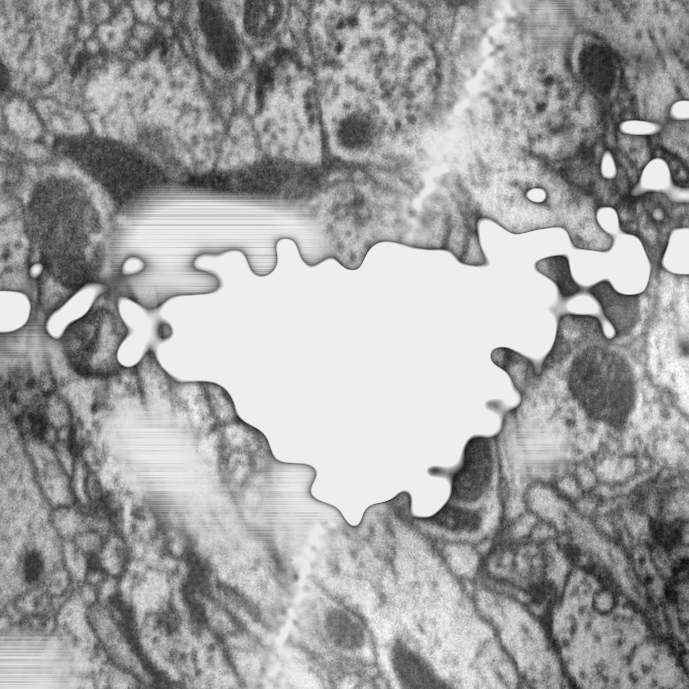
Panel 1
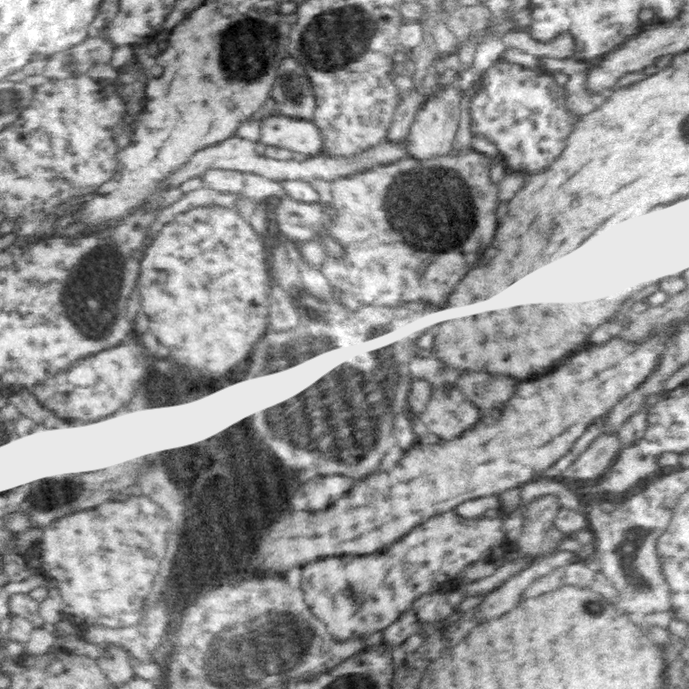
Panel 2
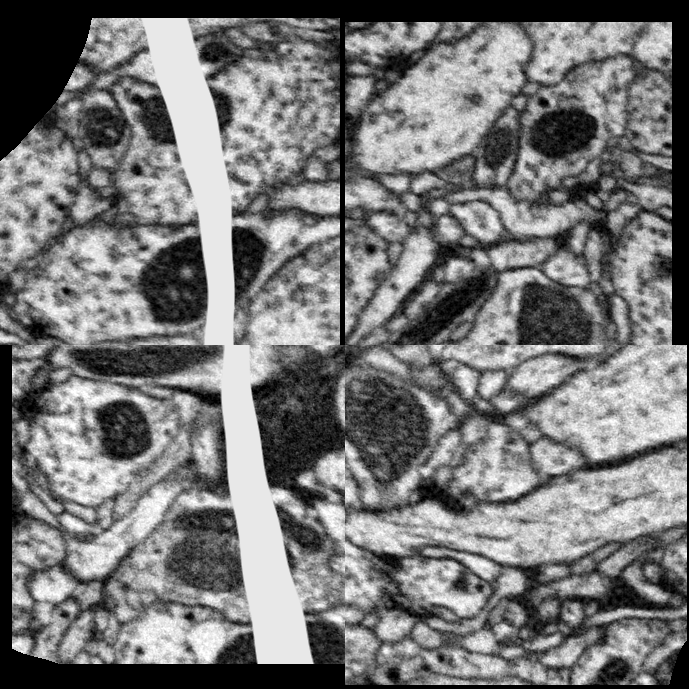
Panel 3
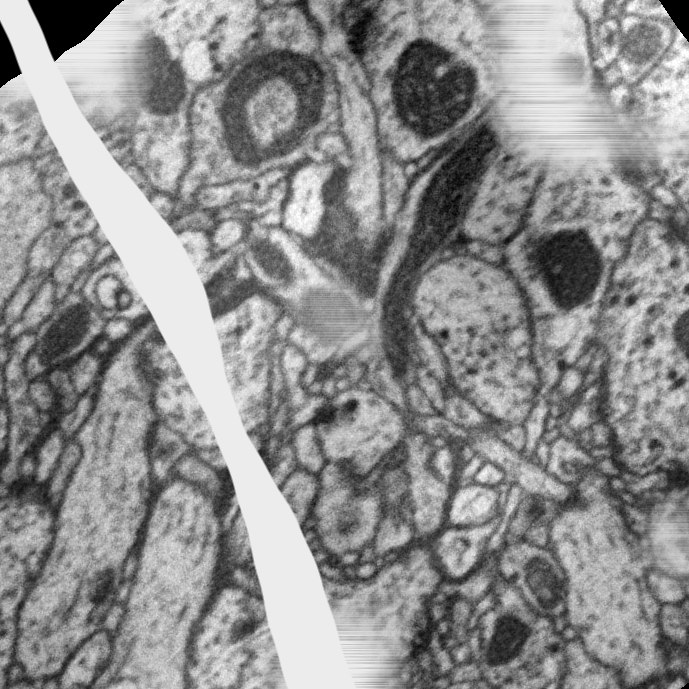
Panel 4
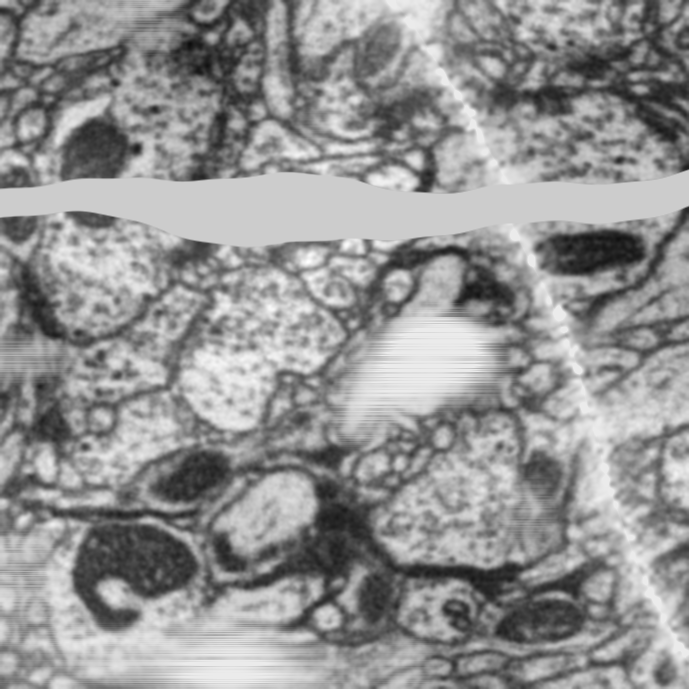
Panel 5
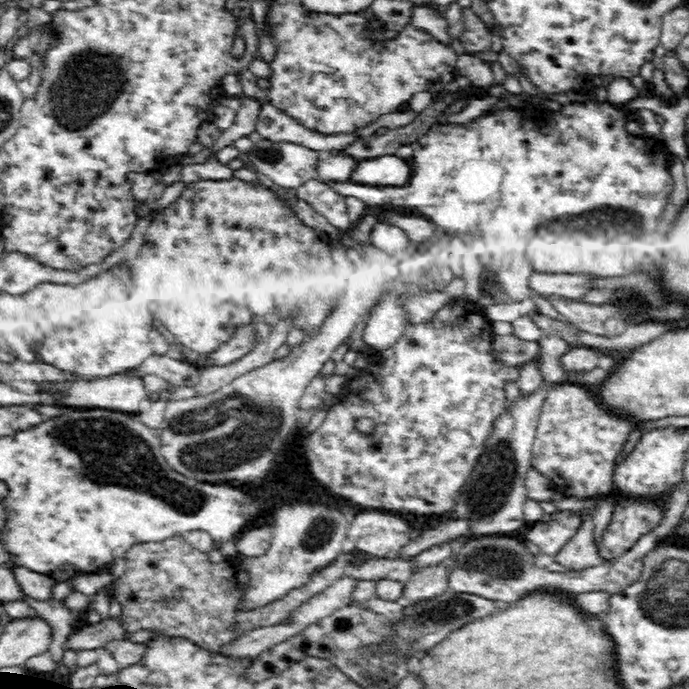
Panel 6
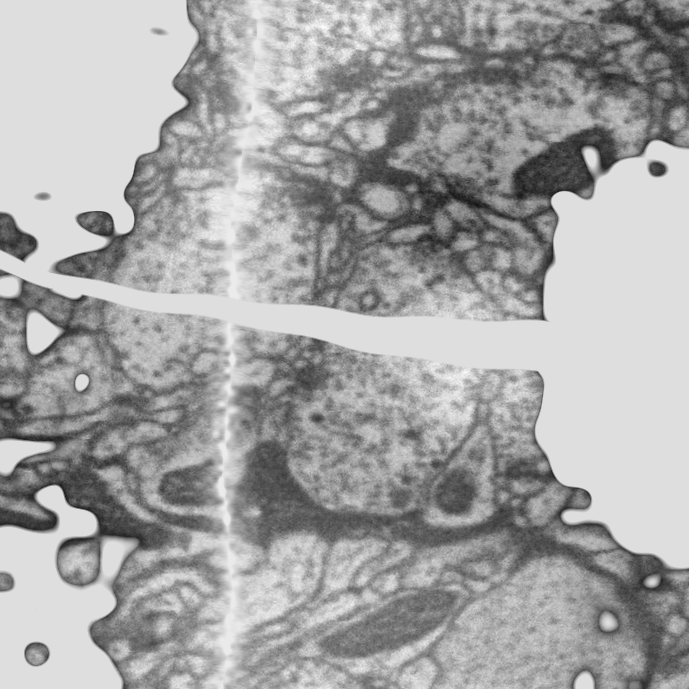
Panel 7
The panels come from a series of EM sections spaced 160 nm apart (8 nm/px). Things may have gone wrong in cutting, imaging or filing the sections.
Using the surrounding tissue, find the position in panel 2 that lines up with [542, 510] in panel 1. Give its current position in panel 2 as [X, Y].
[465, 97]

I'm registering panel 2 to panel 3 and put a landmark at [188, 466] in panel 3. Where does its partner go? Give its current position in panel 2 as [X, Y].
[193, 558]

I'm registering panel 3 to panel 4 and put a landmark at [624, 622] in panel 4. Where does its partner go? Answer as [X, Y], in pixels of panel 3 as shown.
[502, 34]

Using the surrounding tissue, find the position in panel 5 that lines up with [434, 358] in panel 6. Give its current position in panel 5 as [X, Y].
[464, 419]

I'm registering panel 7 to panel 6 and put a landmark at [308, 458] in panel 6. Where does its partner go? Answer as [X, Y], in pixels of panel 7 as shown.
[285, 458]

